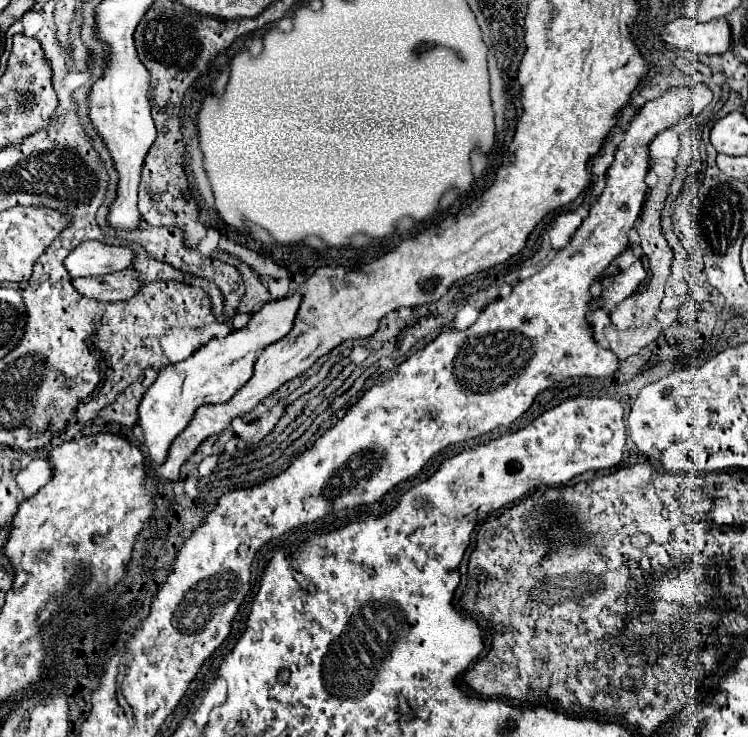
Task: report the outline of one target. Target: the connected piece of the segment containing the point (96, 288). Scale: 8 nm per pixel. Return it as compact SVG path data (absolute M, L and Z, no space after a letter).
M127 268L97 278L73 278L73 286L83 296L97 298L103 302L117 302L135 296L143 288L143 278L133 268Z

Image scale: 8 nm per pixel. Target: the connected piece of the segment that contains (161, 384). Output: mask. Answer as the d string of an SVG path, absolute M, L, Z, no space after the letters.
M293 292L283 300L273 300L263 304L259 312L255 312L249 324L241 330L227 334L225 338L213 338L209 344L199 348L195 356L189 356L183 362L165 366L153 386L145 392L139 404L139 426L145 432L145 446L149 448L149 456L155 464L163 464L167 458L167 450L175 436L185 430L195 410L203 404L223 404L233 398L233 394L243 388L253 376L253 362L259 350L265 346L285 338L297 316L299 304L303 300L301 292Z

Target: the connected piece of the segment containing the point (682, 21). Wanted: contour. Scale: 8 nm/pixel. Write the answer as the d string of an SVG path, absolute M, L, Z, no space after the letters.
M677 18L665 26L661 38L673 48L707 56L731 50L731 26L725 18L717 18L707 24L693 18Z

